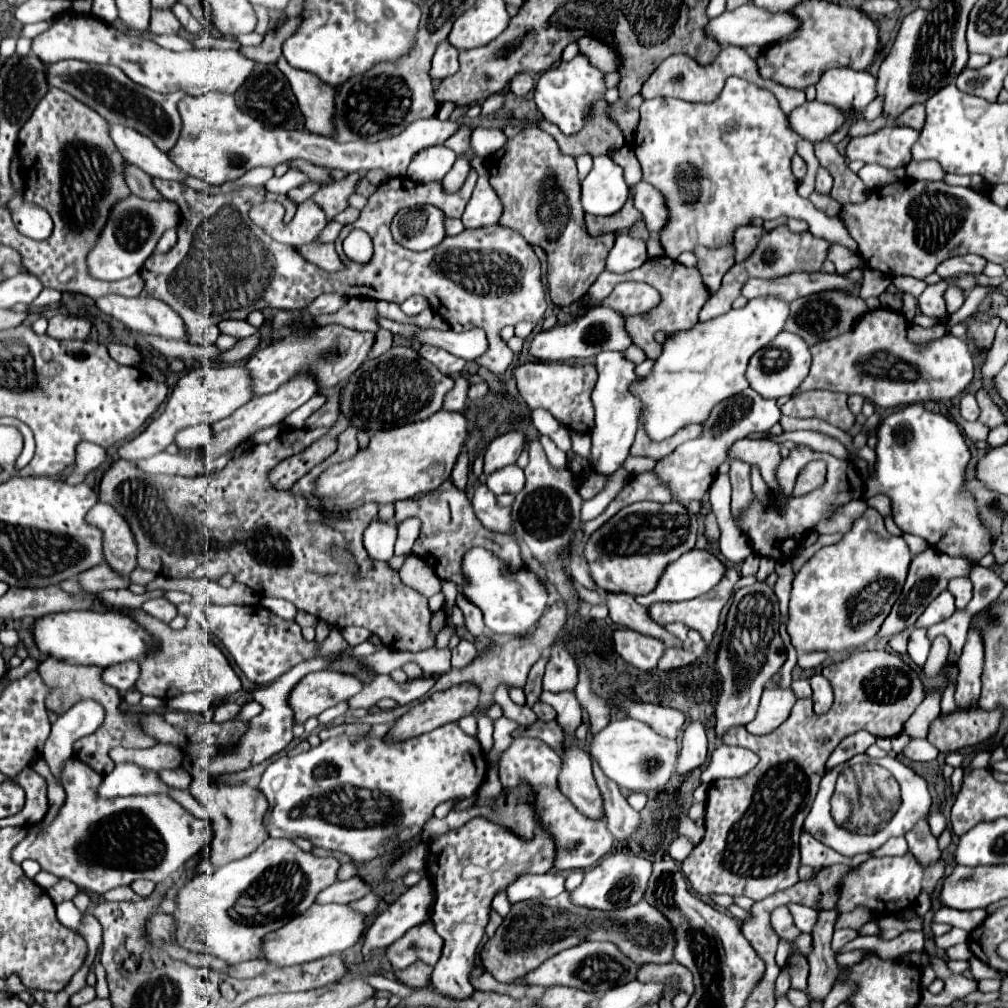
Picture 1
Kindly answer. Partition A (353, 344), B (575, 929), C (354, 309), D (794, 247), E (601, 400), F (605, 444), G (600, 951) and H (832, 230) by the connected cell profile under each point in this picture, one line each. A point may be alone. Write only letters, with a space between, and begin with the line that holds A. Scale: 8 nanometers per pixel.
A
B
C
D
E F
G
H

